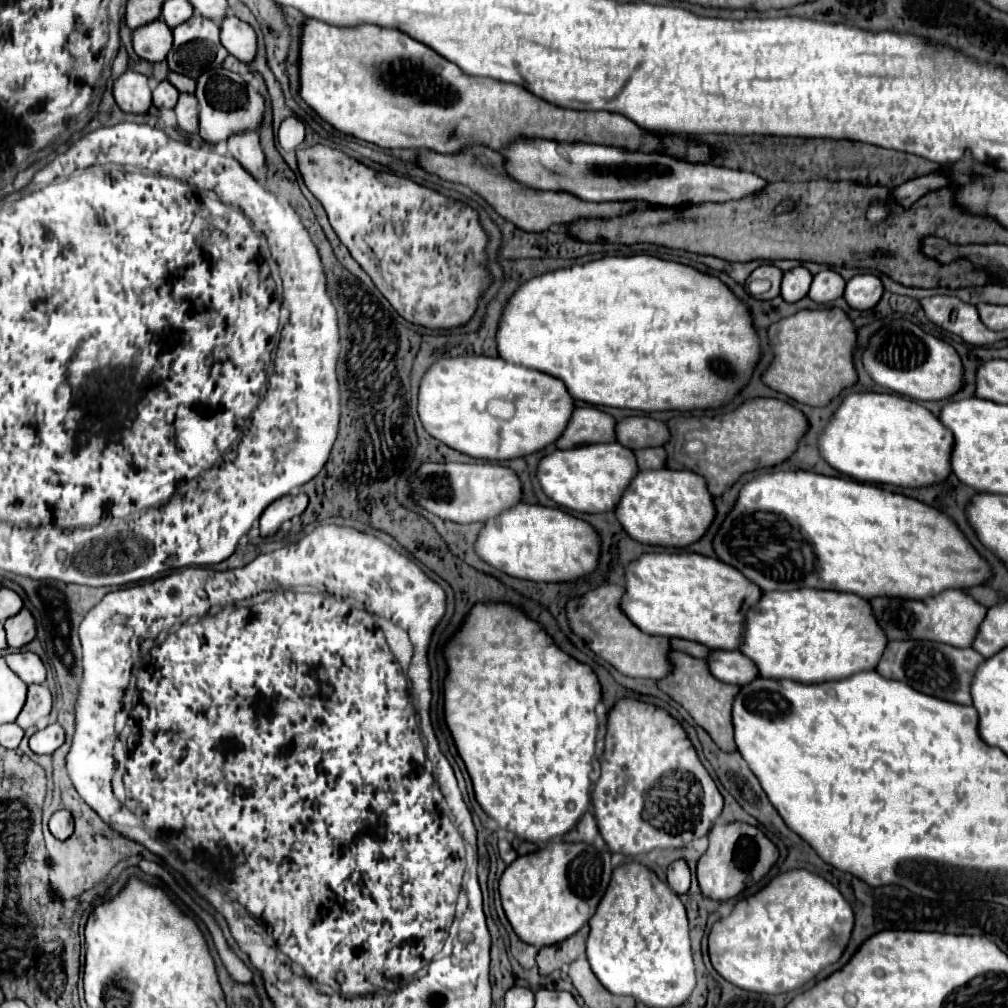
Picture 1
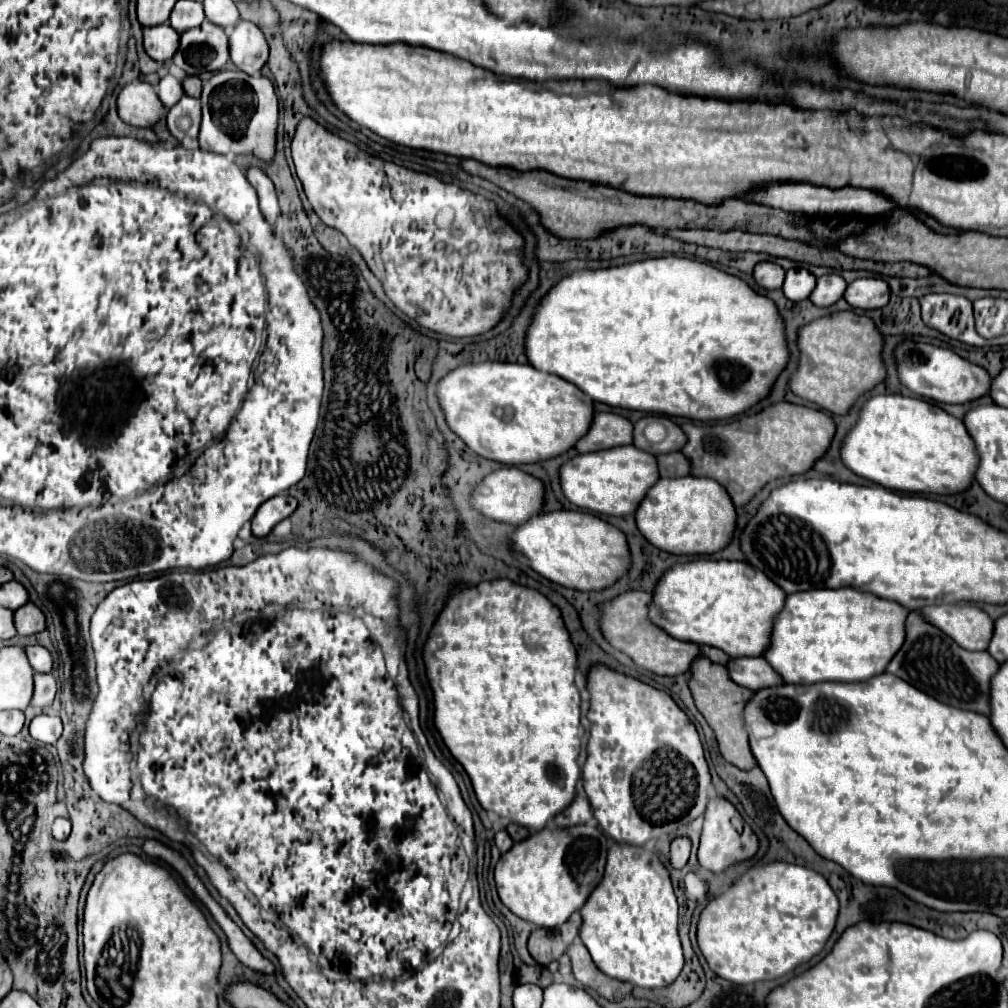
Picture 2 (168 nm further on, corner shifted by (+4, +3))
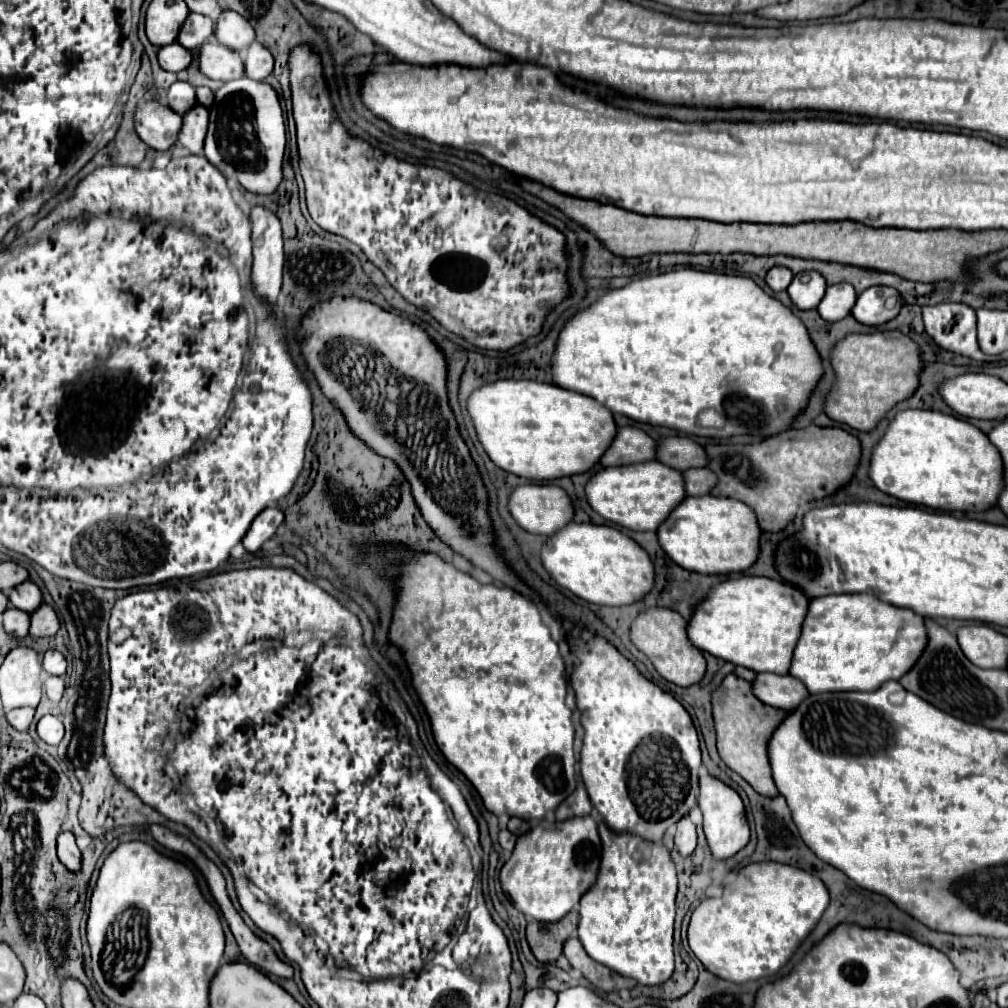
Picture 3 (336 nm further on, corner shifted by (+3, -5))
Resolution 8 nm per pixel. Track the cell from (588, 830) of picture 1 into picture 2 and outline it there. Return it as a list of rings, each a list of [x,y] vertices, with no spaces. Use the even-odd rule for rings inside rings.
[[[580,791],[576,795],[576,801],[568,809],[564,809],[564,813],[554,817],[554,823],[556,823],[556,827],[572,827],[572,825],[580,825],[580,823],[586,825],[590,819],[592,819],[590,803],[588,803],[586,795]]]

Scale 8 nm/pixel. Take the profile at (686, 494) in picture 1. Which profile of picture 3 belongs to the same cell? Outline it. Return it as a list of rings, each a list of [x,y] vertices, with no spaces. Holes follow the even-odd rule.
[[[685,497],[681,505],[673,509],[667,521],[657,531],[661,547],[677,565],[705,573],[705,575],[727,575],[747,571],[759,557],[761,551],[761,529],[755,511],[735,499],[723,497]]]

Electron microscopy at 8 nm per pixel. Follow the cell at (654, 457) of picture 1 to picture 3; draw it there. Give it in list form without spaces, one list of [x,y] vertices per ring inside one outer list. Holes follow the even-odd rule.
[[[689,469],[689,471],[683,471],[683,477],[685,477],[687,495],[693,495],[693,497],[709,495],[717,485],[717,475],[711,469]]]

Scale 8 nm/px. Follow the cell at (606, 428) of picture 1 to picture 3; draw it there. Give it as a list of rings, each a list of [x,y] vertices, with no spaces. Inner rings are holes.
[[[621,427],[613,445],[603,455],[603,467],[633,465],[657,459],[657,443],[637,427]]]

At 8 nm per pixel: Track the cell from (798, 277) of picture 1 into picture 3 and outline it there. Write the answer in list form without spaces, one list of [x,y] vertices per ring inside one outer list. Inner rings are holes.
[[[805,271],[793,277],[793,283],[789,285],[787,291],[791,295],[791,301],[799,309],[817,309],[821,297],[825,297],[825,289],[827,289],[827,281],[821,273]]]

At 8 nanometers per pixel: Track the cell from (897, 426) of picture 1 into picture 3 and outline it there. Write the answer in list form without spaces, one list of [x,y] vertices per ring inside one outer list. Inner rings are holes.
[[[899,411],[885,437],[875,445],[869,475],[877,489],[901,501],[941,511],[987,511],[997,505],[1003,487],[1003,459],[975,425],[941,411]]]

